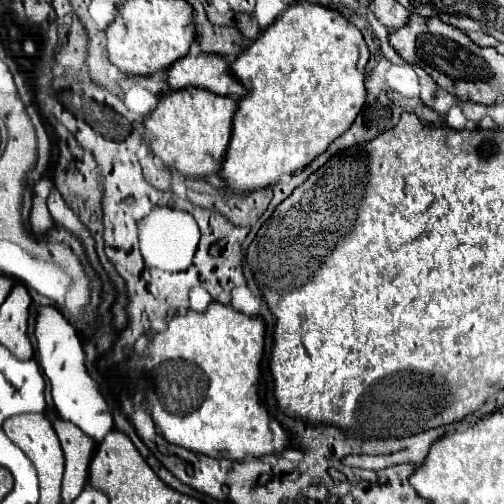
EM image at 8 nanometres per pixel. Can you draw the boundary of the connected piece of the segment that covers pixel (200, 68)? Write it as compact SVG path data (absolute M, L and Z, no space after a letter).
M198 54L184 56L168 68L168 86L172 90L180 90L186 86L206 88L214 94L222 96L246 96L248 88L244 88L238 78L230 72L228 62L218 54Z

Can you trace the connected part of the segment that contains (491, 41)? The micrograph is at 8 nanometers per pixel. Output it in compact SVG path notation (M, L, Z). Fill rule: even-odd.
M468 32L468 36L470 36L470 40L476 42L478 46L494 46L494 48L496 48L496 44L500 44L496 38L492 38L492 36L484 34L484 32Z

